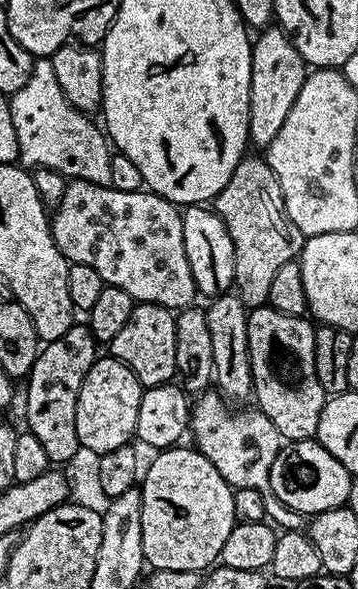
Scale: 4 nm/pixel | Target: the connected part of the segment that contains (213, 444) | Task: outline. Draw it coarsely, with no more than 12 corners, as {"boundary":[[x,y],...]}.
{"boundary":[[217,392],[192,403],[191,438],[234,490],[264,494],[265,517],[304,531],[310,515],[269,488],[279,428]]}

